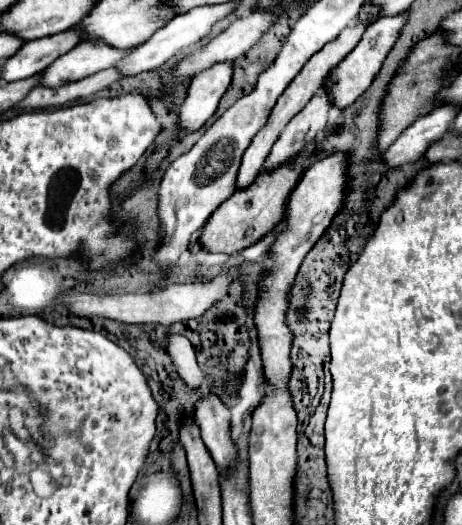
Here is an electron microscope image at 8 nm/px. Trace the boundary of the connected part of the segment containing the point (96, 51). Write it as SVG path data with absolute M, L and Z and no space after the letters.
M80 43L42 71L38 87L56 87L66 85L68 81L80 81L92 73L112 67L124 57L124 53L128 51L118 51L102 43Z

